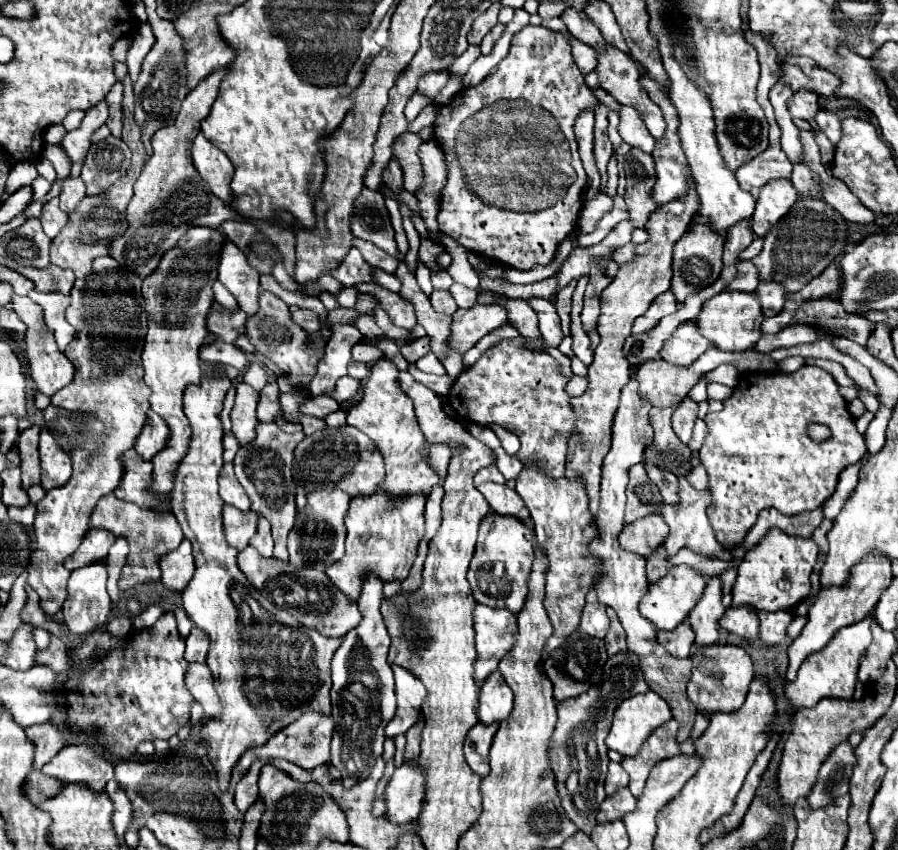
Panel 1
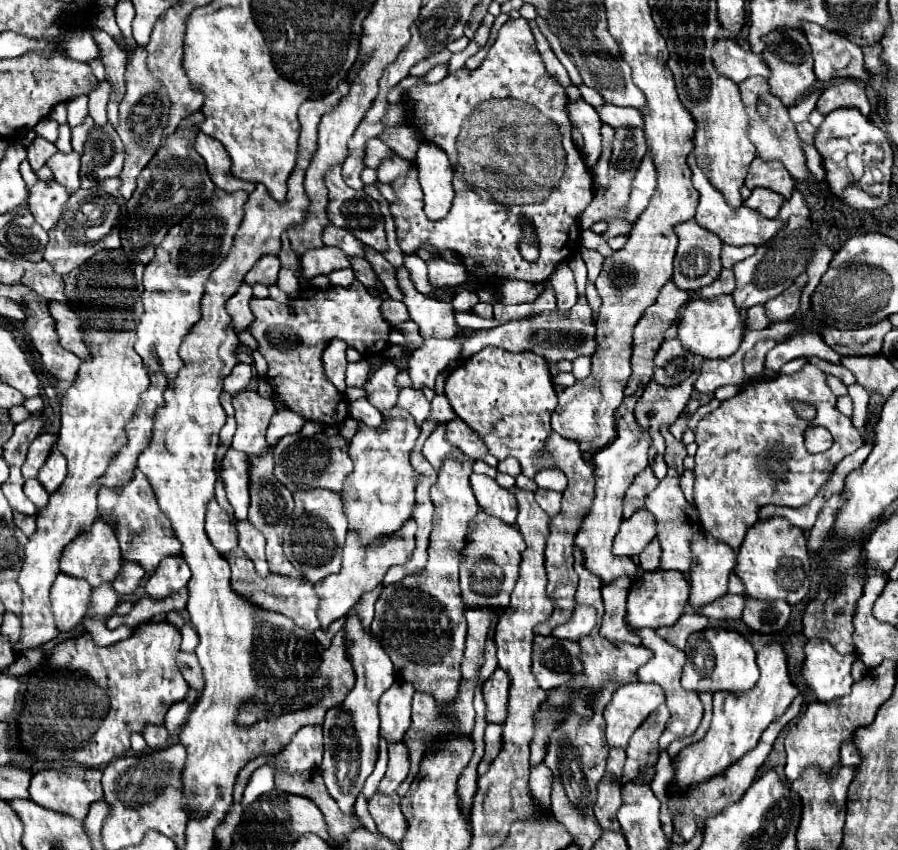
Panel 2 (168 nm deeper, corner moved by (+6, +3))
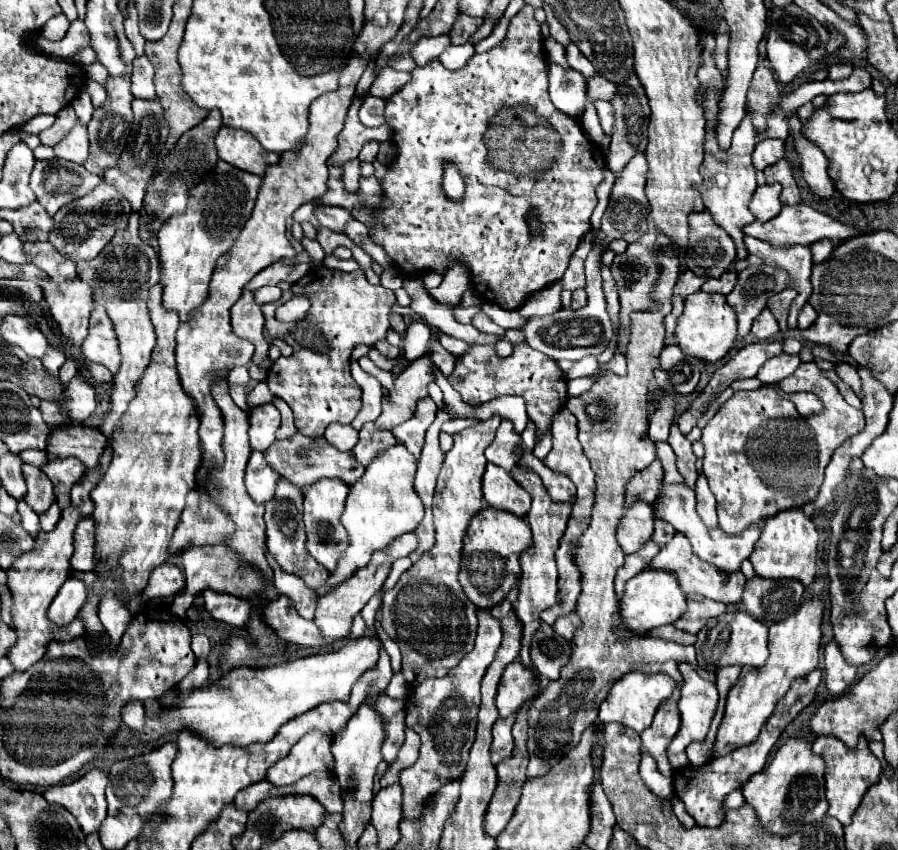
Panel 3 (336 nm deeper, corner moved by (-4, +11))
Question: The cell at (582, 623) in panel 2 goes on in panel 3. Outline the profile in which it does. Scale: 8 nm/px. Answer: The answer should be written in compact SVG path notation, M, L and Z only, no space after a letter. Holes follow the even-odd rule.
M571 612L571 614L567 614L567 616L557 618L557 622L553 624L553 630L555 630L559 636L567 638L567 640L571 640L571 638L573 638L573 634L575 634L575 630L577 630L577 628L579 628L579 616L577 616L575 612Z

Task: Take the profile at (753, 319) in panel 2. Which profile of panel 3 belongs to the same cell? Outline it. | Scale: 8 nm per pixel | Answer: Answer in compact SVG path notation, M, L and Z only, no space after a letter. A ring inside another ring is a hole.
M765 308L753 322L753 328L751 328L751 334L757 338L757 340L771 340L779 334L779 326L777 326L777 320L773 318L773 314L769 312L769 308Z

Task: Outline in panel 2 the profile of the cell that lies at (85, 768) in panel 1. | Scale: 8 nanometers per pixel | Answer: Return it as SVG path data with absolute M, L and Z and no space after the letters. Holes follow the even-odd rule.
M43 770L39 774L33 776L31 786L29 786L29 794L31 800L39 806L45 806L49 810L55 810L59 814L67 814L71 818L77 820L85 820L89 808L93 802L103 798L103 790L101 790L101 772L93 770L93 776L71 776L67 774L69 770Z

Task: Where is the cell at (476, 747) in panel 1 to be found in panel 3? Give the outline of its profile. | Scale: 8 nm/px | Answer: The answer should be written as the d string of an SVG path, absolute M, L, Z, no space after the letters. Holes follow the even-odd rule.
M515 714L509 718L499 718L493 726L493 744L491 744L491 762L497 764L513 752L511 728L515 724Z

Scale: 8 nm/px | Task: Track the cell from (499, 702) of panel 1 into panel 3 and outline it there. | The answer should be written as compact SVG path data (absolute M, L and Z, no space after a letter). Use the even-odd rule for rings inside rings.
M519 660L511 662L507 670L503 672L503 678L499 680L497 690L497 710L501 716L515 714L523 702L533 700L539 692L539 682L535 680L535 674L531 670L523 668Z

